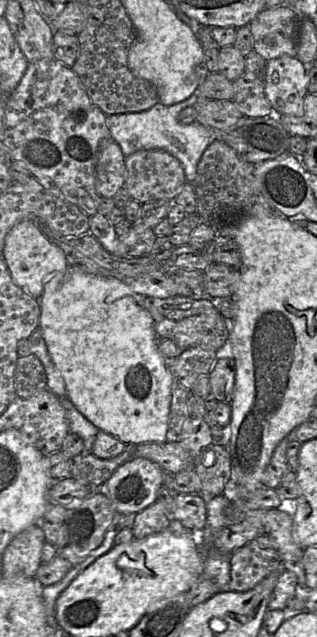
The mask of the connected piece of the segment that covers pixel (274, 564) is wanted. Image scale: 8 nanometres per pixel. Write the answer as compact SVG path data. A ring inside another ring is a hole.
M253 540L230 555L230 590L247 592L282 568L276 550L261 549Z

